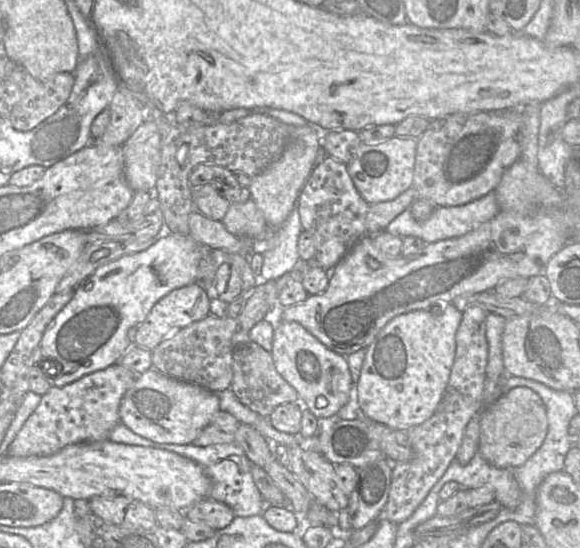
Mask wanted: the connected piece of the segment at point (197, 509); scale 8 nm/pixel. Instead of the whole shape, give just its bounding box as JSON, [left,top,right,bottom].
[182,498,235,530]

